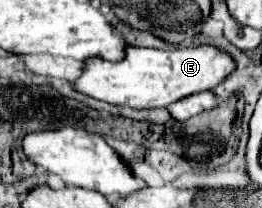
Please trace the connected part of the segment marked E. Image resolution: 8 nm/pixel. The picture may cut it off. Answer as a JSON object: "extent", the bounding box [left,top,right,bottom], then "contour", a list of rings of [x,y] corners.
{"extent":[74,45,236,121],"contour":[[[214,45],[178,47],[178,49],[166,49],[166,51],[130,47],[126,51],[126,59],[120,63],[110,63],[96,57],[88,59],[86,71],[74,83],[74,87],[76,91],[88,97],[102,99],[114,105],[128,105],[134,109],[158,109],[158,107],[168,107],[172,103],[168,107],[172,119],[186,121],[198,113],[212,111],[218,107],[218,97],[206,89],[214,89],[216,85],[220,85],[234,69],[236,69],[236,63],[230,57],[230,53]]]}

